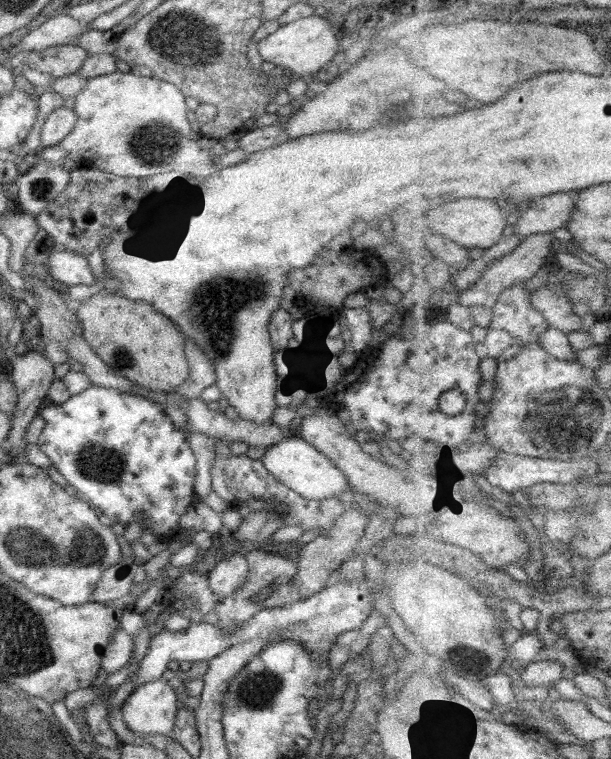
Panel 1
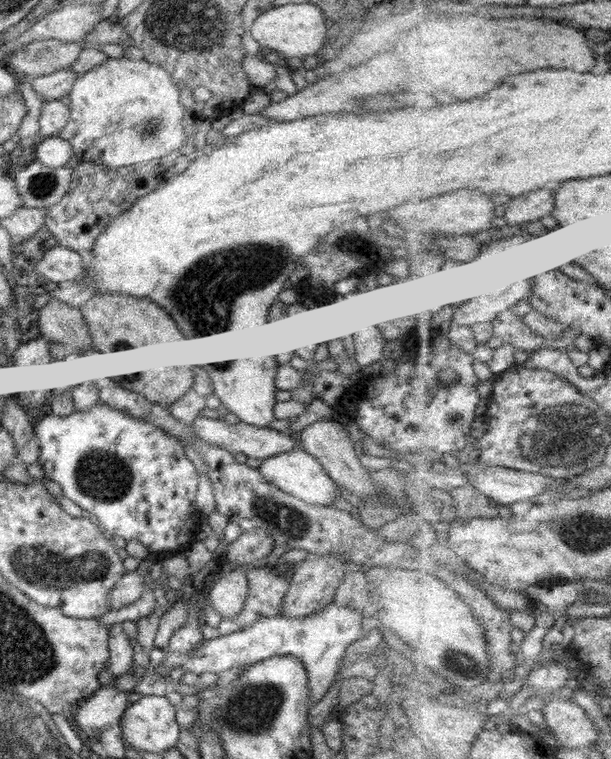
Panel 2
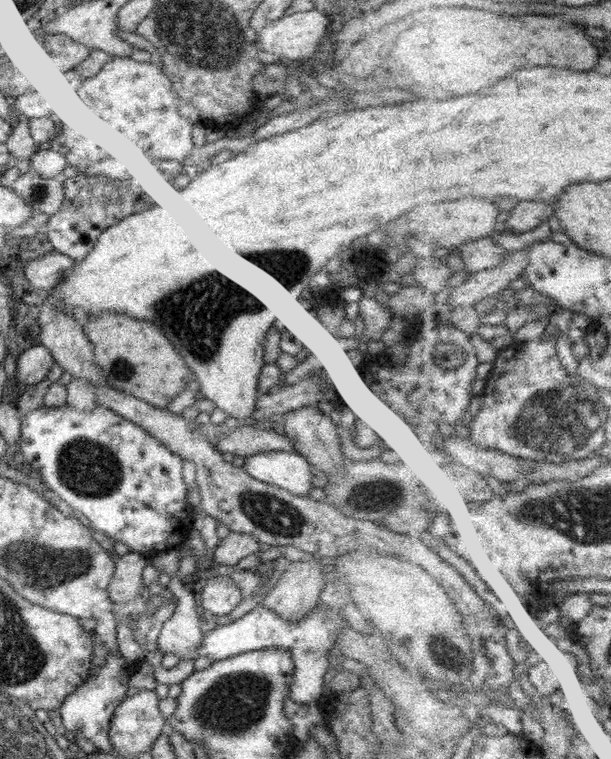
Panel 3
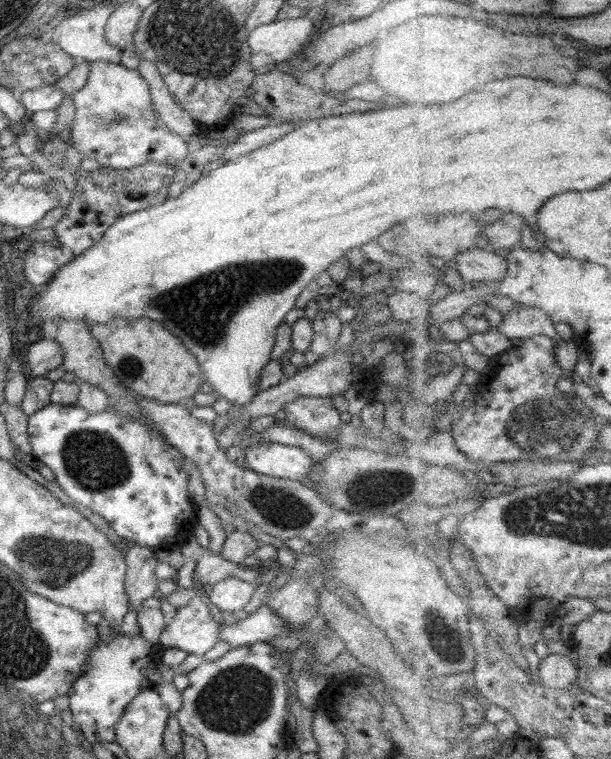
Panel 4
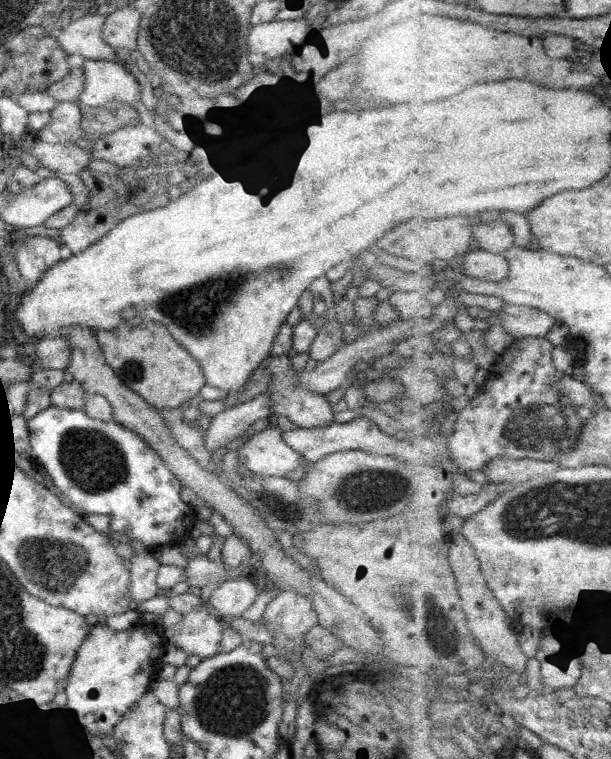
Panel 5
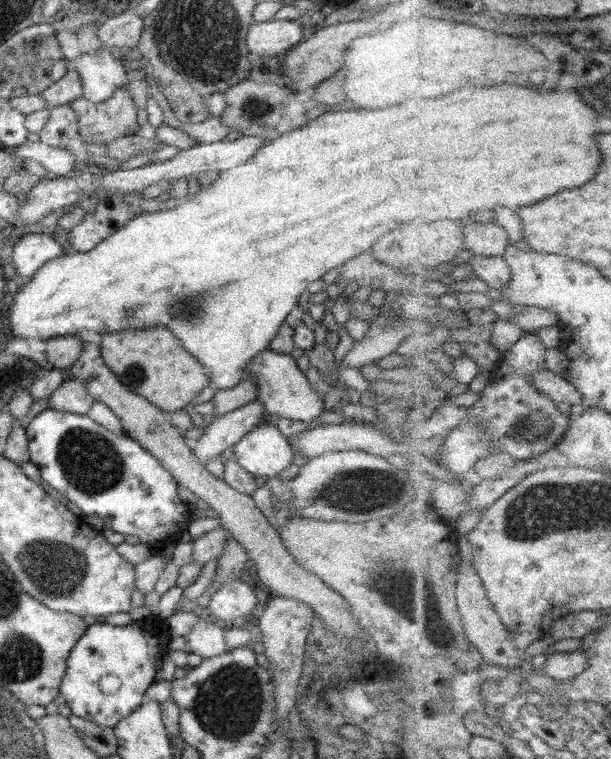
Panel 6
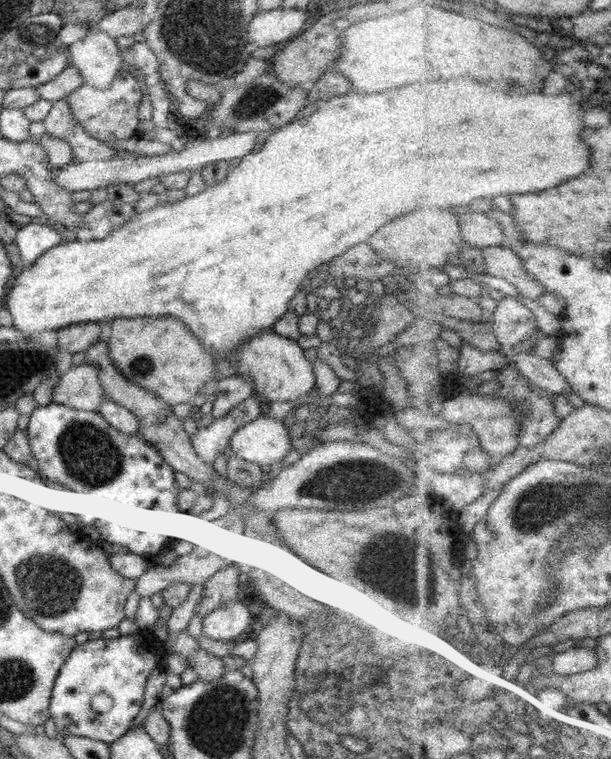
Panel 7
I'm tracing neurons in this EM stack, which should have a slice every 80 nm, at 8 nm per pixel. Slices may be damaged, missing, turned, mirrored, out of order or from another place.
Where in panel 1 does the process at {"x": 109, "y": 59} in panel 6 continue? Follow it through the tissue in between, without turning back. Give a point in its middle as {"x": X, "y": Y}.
{"x": 133, "y": 127}

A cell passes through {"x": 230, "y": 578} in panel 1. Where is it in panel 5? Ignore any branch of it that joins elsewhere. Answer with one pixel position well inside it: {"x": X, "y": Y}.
{"x": 232, "y": 599}

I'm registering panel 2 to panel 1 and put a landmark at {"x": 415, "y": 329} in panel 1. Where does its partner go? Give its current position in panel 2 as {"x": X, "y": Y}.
{"x": 419, "y": 346}

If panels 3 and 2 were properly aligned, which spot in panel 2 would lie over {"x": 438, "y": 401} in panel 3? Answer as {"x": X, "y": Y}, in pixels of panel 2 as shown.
{"x": 434, "y": 425}

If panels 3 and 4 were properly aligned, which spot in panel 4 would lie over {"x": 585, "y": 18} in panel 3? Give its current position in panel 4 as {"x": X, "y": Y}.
{"x": 574, "y": 27}

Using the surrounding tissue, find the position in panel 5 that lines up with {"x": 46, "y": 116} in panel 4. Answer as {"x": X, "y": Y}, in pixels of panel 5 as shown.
{"x": 46, "y": 116}

